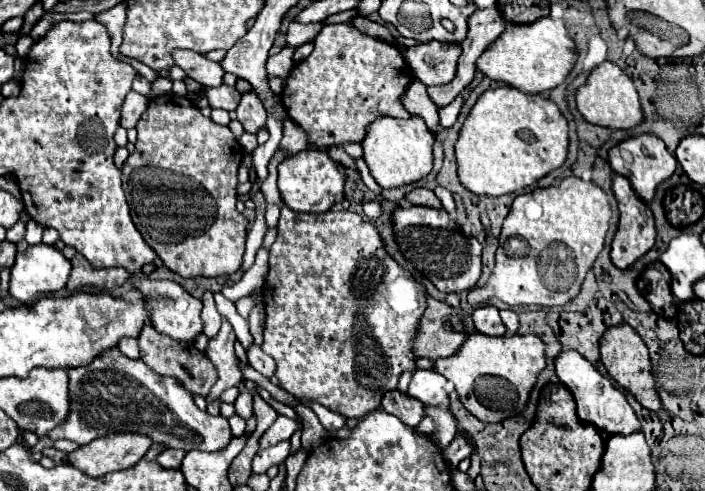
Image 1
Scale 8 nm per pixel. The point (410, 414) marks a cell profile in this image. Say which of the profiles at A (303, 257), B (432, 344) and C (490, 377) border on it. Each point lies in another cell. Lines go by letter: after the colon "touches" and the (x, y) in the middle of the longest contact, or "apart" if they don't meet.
A: touches (380, 400)
B: apart
C: apart

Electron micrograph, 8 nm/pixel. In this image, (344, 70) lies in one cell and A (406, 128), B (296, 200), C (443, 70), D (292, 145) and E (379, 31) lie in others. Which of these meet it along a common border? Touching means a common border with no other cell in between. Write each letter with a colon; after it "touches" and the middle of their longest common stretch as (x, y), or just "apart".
A: touches (379, 117)
B: touches (319, 148)
C: touches (407, 63)
D: touches (301, 129)
E: touches (369, 36)

